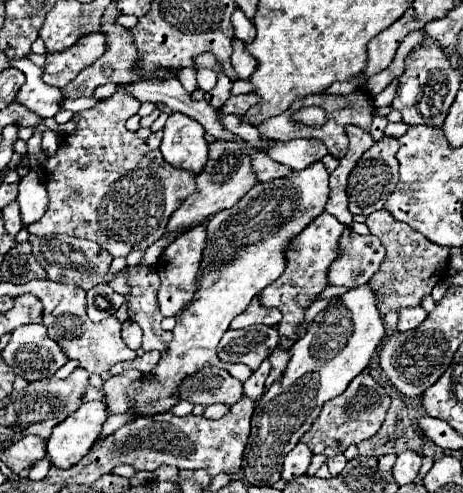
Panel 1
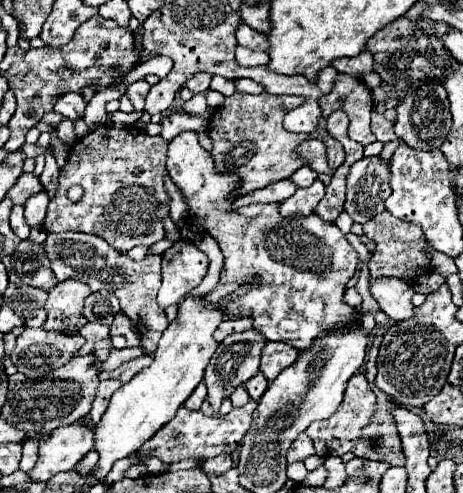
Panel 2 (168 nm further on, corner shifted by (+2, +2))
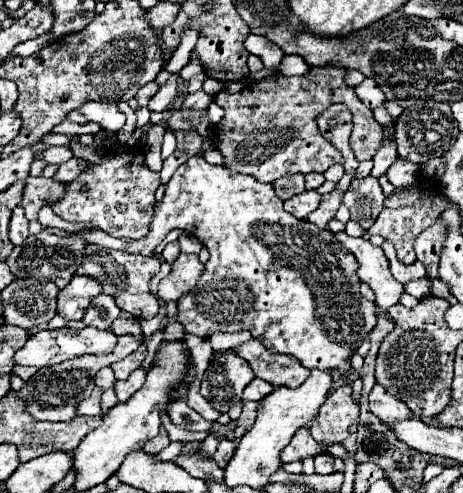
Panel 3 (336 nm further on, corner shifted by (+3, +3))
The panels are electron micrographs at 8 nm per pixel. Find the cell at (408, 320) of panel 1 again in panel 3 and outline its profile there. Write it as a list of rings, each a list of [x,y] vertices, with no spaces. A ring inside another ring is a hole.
[[[336,233],[336,239],[358,259],[358,277],[374,291],[376,305],[382,311],[388,311],[392,305],[396,305],[400,295],[404,293],[404,285],[392,277],[390,263],[384,251],[370,245],[370,241],[362,237],[354,239],[346,233]]]

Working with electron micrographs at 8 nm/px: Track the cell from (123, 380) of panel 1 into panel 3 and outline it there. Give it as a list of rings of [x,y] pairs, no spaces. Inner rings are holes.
[[[94,387],[92,395],[78,405],[78,415],[102,415],[100,397],[102,397],[102,389],[100,387]]]

